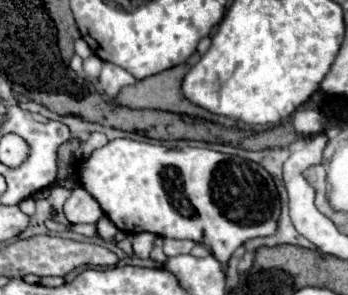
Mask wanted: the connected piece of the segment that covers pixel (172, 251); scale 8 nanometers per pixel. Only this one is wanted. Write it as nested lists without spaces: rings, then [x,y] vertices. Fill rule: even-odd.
[[[164,240],[164,254],[168,258],[178,256],[178,254],[190,254],[190,250],[194,248],[192,240]]]

